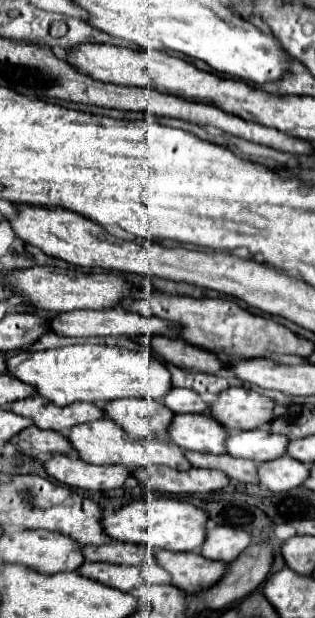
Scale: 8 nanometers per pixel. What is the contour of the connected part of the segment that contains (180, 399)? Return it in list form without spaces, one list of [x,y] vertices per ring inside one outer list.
[[[171,389],[165,397],[165,407],[173,413],[207,413],[207,403],[191,389]]]

